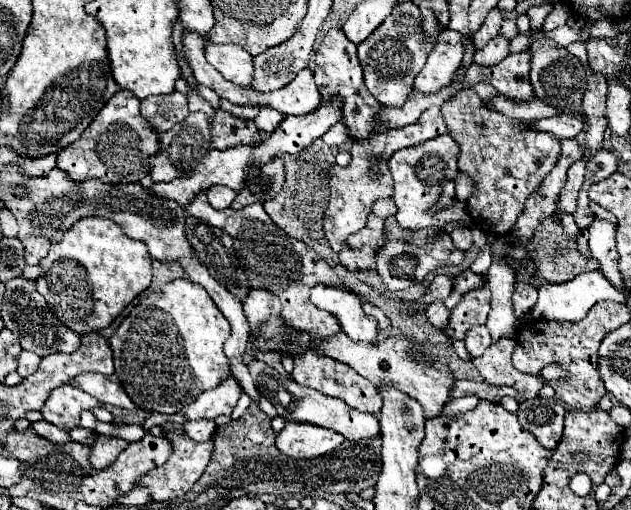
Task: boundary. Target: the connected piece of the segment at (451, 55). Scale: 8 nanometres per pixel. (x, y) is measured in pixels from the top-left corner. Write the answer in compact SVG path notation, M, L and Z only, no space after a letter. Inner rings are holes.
M451 29L439 33L437 43L425 63L425 67L415 77L415 89L421 93L435 93L447 83L451 83L453 73L463 61L465 47L461 43L463 35Z

